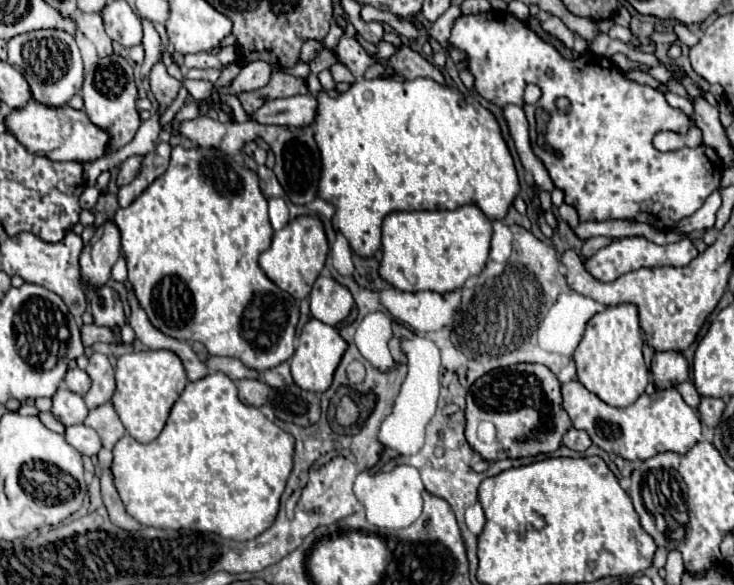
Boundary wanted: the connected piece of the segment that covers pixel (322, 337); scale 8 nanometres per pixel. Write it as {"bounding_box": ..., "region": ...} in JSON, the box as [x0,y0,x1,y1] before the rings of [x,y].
{"bounding_box":[289,318,345,392],"region":[[[311,318],[299,334],[299,346],[295,350],[295,356],[291,356],[291,360],[289,360],[291,376],[293,376],[295,384],[309,392],[325,392],[331,386],[333,372],[335,372],[337,362],[341,360],[343,352],[345,352],[345,340],[339,336],[339,332],[333,326],[323,324],[317,318]]]}

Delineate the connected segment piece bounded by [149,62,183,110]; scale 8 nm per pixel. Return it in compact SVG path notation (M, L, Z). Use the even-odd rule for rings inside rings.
M157 62L151 68L149 82L151 82L151 92L157 96L161 110L165 110L171 104L171 100L177 96L179 88L183 86L181 80L175 80L173 76L167 74L167 68L161 62Z

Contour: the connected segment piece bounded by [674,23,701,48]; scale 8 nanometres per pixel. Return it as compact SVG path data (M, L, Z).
M676 23L674 26L674 32L676 33L676 35L678 36L679 40L684 43L685 45L687 45L689 48L691 48L691 46L694 46L695 44L697 44L697 42L699 42L701 37L694 37L695 34L698 33L698 31L696 30L691 30L691 27L685 26L681 23Z

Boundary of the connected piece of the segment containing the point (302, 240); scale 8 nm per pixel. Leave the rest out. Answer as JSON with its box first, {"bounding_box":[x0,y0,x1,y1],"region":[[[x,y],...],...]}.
{"bounding_box":[259,216,329,300],"region":[[[297,216],[273,234],[271,246],[259,256],[259,266],[281,290],[293,294],[293,298],[297,300],[303,300],[309,296],[313,282],[321,274],[327,252],[329,244],[323,230],[323,222],[317,216]]]}

